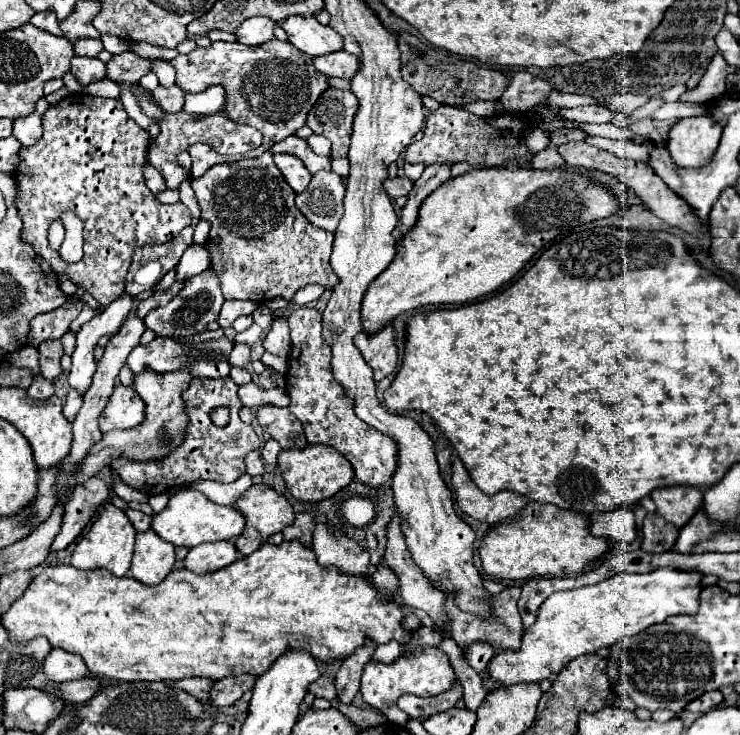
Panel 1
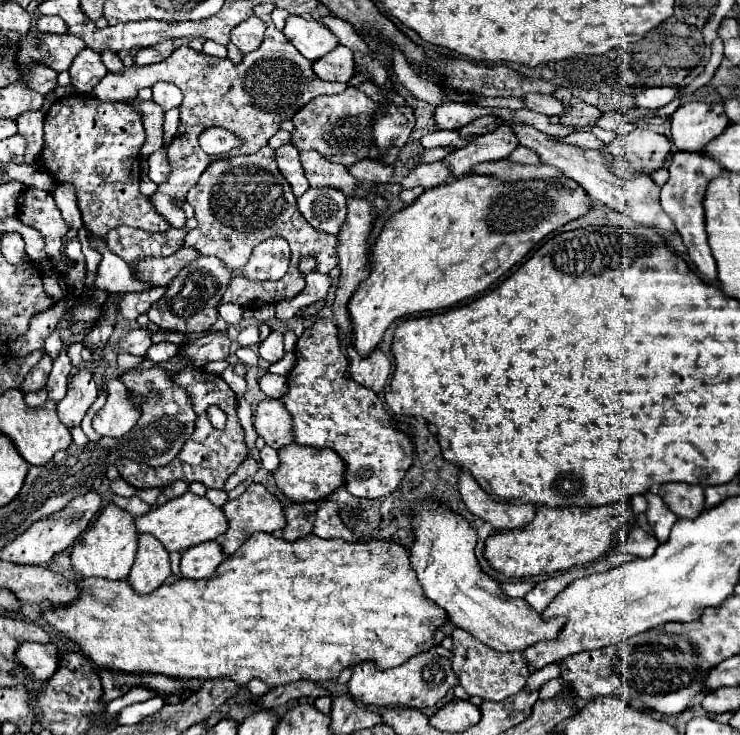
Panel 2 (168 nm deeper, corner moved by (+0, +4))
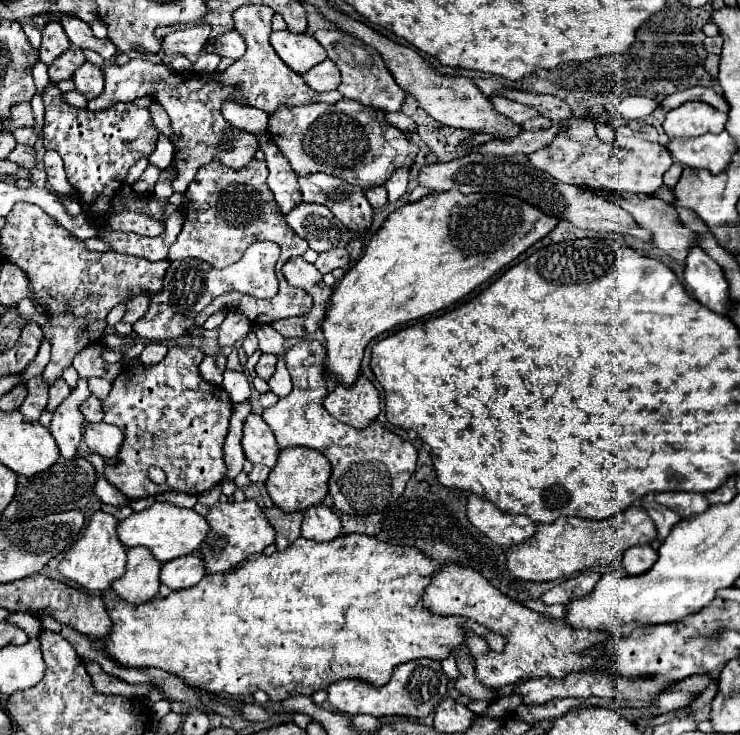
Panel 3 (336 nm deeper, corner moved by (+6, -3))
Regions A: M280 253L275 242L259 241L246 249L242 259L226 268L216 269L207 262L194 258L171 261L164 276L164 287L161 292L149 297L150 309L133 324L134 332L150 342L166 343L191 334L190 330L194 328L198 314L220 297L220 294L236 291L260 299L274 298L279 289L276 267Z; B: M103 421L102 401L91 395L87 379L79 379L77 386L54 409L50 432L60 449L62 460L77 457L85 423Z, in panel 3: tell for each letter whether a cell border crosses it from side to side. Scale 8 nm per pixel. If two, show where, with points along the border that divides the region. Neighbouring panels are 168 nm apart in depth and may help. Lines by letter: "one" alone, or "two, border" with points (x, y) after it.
A: one
B: two, border (91, 395), (80, 407), (82, 418), (85, 422)

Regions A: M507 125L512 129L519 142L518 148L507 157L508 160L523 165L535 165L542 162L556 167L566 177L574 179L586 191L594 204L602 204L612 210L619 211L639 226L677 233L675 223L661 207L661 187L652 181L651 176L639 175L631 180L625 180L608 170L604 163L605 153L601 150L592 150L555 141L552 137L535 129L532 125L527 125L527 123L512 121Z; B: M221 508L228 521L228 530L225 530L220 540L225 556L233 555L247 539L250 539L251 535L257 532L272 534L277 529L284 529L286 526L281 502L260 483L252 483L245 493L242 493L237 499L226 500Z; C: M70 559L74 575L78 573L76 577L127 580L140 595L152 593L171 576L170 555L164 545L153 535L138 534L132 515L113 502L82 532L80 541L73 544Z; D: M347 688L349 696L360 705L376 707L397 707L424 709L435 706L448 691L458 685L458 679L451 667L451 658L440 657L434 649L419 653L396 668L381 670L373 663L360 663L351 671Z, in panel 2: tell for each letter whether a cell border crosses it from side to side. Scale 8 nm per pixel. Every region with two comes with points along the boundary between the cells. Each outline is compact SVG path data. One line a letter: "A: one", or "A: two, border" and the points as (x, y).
A: two, border (519, 145), (531, 148), (541, 161)
B: one
C: two, border (139, 534), (134, 559), (127, 579)
D: one

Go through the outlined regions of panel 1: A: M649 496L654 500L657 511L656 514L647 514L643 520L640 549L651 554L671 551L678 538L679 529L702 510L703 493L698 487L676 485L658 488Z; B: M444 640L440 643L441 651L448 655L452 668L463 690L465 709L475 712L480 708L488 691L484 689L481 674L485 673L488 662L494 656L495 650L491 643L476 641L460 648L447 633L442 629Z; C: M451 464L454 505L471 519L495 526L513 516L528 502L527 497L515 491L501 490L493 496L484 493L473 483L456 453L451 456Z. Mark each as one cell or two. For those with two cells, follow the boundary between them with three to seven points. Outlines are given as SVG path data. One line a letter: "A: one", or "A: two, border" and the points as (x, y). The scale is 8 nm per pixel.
A: two, border (656, 514), (667, 520), (678, 529)
B: two, border (461, 648), (463, 658), (467, 664), (480, 674)
C: one

